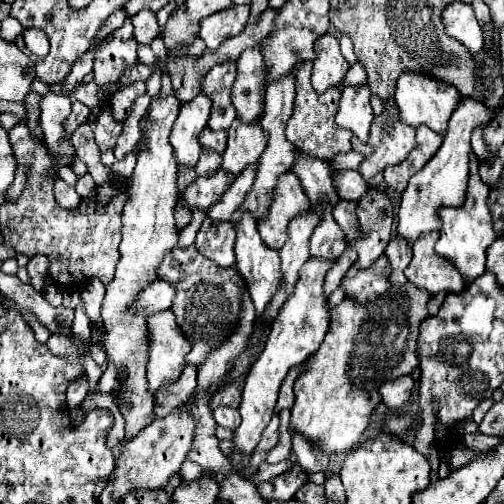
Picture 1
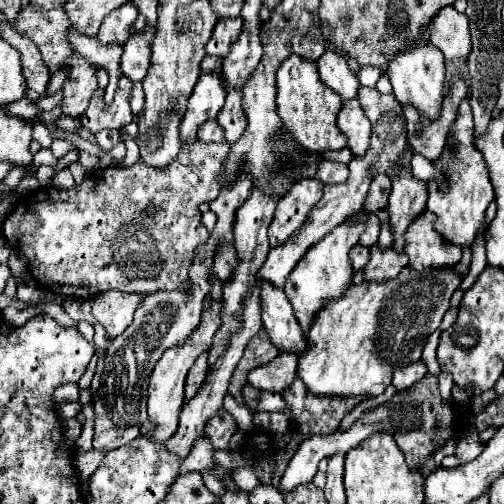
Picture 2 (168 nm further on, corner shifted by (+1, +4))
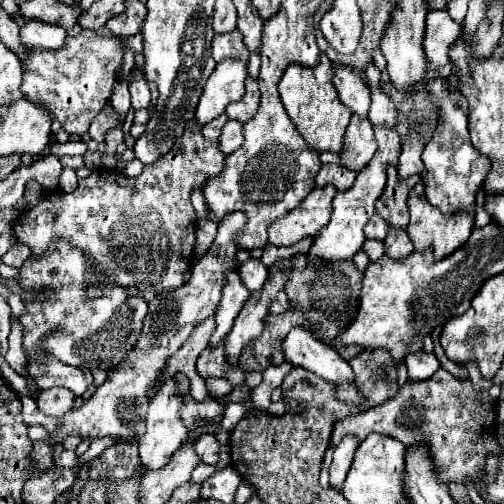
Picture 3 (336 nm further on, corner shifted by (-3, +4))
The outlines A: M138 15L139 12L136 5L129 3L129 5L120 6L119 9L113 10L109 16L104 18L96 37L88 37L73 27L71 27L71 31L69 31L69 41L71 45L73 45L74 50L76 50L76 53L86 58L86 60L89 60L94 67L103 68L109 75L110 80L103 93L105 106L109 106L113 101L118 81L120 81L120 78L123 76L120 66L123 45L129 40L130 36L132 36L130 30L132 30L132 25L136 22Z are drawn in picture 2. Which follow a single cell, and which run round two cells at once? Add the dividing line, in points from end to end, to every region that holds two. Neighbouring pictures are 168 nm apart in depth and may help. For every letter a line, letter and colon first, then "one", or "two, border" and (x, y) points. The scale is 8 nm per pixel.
A: two, border (94, 37), (106, 45), (122, 45)

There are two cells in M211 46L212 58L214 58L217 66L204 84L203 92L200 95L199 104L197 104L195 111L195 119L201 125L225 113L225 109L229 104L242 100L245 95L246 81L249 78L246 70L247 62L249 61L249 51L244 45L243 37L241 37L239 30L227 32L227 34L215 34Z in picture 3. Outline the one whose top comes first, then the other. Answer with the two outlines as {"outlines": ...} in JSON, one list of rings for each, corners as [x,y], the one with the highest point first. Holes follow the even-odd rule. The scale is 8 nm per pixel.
{"outlines":[[[[239,30],[227,32],[227,34],[215,34],[212,39],[212,58],[216,63],[228,58],[249,61],[249,51],[244,45],[243,37]]],[[[228,58],[217,63],[203,87],[199,104],[195,111],[196,121],[203,125],[225,113],[226,107],[239,102],[245,95],[245,85],[249,78],[248,63],[244,60]]]]}

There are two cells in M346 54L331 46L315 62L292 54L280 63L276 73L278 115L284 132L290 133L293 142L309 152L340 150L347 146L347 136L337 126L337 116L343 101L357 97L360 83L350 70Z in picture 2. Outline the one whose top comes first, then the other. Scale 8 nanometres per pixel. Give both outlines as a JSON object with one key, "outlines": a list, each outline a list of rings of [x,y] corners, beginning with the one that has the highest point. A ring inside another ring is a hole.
{"outlines":[[[[328,46],[324,54],[315,60],[320,81],[340,95],[342,101],[357,97],[358,89],[361,88],[356,73],[350,70],[346,62],[347,58],[346,54]]],[[[292,54],[280,63],[276,73],[278,115],[284,132],[290,133],[293,142],[309,152],[340,150],[347,146],[347,136],[337,126],[337,116],[342,109],[342,97],[320,81],[317,64]]]]}

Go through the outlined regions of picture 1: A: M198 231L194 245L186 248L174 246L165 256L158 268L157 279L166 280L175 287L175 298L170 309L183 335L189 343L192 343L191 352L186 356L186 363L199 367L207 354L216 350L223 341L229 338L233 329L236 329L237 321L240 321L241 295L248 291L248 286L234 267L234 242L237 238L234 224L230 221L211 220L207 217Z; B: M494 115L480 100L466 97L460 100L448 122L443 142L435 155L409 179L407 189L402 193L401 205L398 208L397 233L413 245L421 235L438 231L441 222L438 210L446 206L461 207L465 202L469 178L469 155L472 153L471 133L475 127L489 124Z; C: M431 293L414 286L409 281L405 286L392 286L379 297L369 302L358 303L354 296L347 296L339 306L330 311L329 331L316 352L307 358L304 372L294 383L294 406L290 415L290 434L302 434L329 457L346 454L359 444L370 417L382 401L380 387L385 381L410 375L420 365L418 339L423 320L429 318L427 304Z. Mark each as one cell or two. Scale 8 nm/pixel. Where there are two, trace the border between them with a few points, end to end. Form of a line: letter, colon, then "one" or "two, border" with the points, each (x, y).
A: two, border (193, 245), (202, 255), (216, 265), (233, 267)
B: one
C: one

